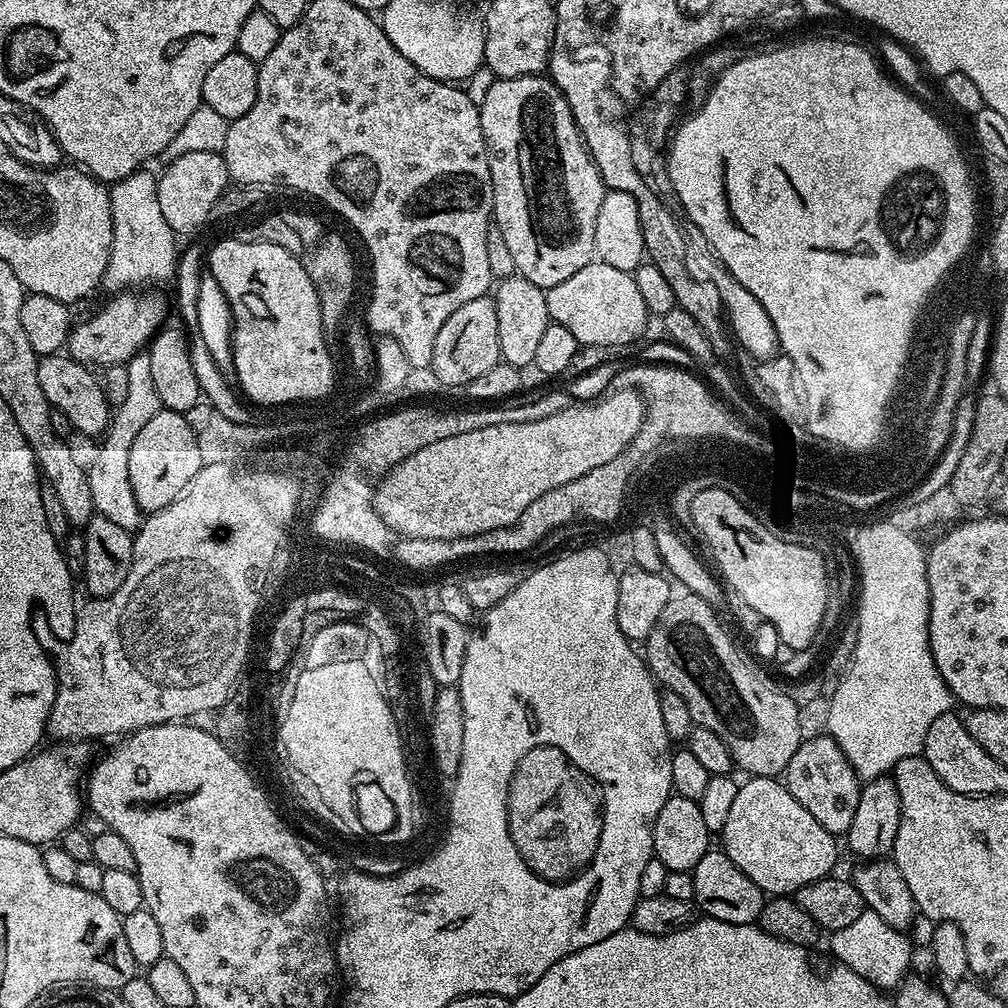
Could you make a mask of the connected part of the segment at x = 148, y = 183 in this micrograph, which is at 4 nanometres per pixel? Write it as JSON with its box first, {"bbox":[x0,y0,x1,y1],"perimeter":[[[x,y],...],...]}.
{"bbox":[101,168,180,294],"perimeter":[[[143,168],[126,179],[117,180],[109,191],[114,238],[101,285],[112,294],[138,288],[138,285],[148,282],[171,281],[175,277],[180,253],[176,248],[178,238],[170,230],[159,207],[157,175],[148,171]]]}

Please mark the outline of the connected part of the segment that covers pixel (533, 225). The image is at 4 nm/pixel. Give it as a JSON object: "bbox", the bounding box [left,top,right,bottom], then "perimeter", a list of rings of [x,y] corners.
{"bbox":[479,75,606,290],"perimeter":[[[547,75],[519,76],[518,78],[506,78],[501,80],[496,78],[490,90],[486,93],[486,100],[479,106],[480,121],[482,122],[482,134],[484,144],[488,148],[488,165],[490,166],[490,178],[492,179],[492,215],[494,217],[494,227],[502,230],[502,238],[506,242],[506,247],[510,249],[510,254],[514,258],[514,266],[517,273],[534,282],[534,286],[545,290],[558,286],[558,282],[566,282],[570,274],[578,274],[582,266],[593,263],[596,256],[594,246],[594,226],[598,226],[598,210],[602,206],[602,198],[606,191],[604,179],[596,169],[596,163],[592,160],[592,155],[584,147],[580,131],[576,128],[576,123],[572,117],[570,106],[566,98],[562,95],[555,84]]]}

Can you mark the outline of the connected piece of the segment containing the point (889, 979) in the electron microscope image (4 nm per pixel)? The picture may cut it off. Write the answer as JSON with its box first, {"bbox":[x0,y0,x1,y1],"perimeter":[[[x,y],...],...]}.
{"bbox":[828,909,914,989],"perimeter":[[[865,909],[857,921],[845,929],[831,933],[828,940],[833,954],[843,967],[854,970],[878,989],[895,989],[909,973],[912,952],[914,953],[911,941],[899,929],[887,925],[874,911]]]}

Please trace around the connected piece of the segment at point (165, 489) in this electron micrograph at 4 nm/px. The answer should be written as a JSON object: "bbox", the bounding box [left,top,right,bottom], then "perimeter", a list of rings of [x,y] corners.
{"bbox":[130,410,204,514],"perimeter":[[[161,410],[154,415],[139,431],[130,451],[130,486],[133,487],[141,513],[151,514],[170,506],[170,502],[182,494],[182,490],[202,467],[204,462],[198,448],[198,438],[190,428],[185,413]]]}

